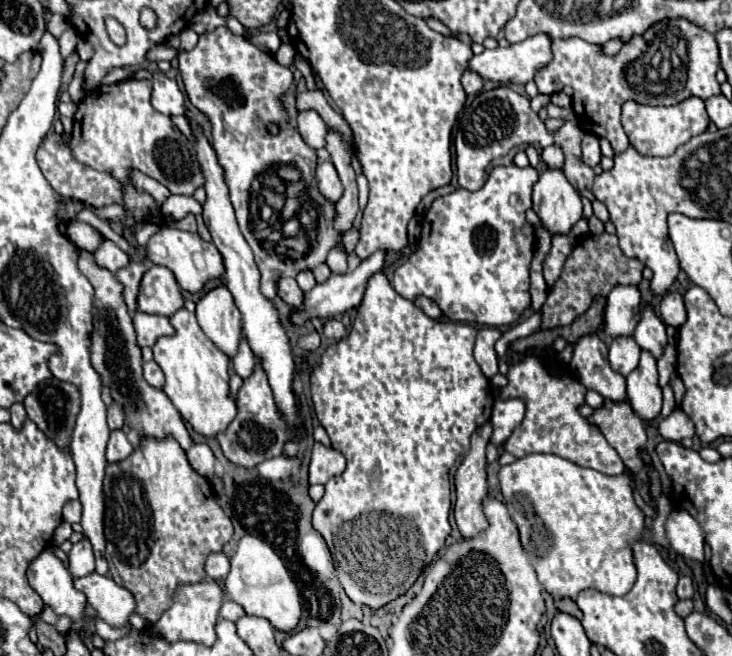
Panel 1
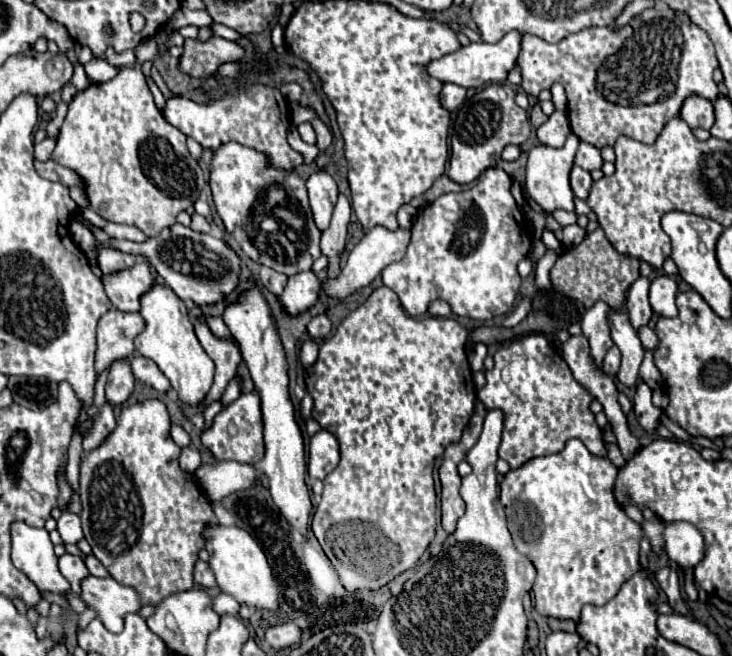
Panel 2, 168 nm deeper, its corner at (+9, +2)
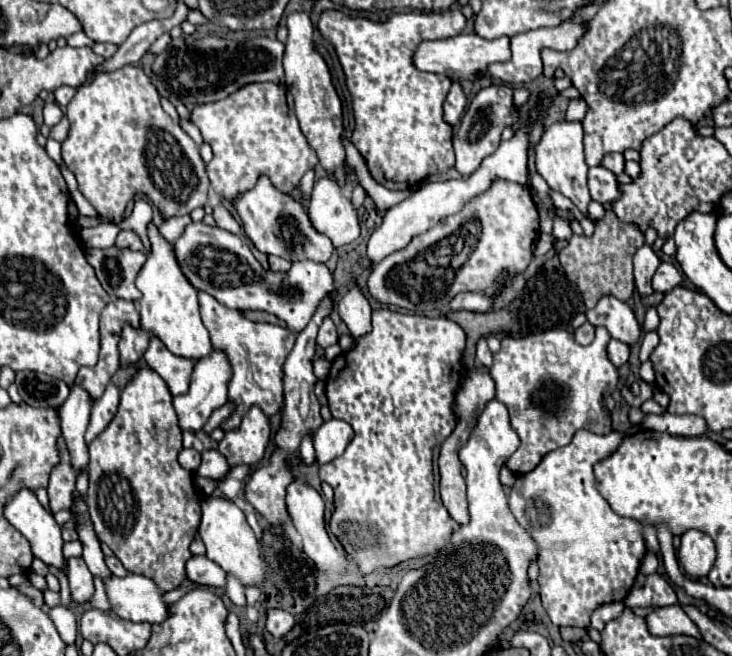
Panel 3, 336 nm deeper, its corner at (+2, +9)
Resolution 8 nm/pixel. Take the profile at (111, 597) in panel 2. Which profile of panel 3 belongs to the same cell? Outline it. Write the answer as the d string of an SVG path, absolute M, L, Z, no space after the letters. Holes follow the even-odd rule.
M142 575L110 577L104 583L112 611L134 623L162 623L168 617L168 603L158 585Z

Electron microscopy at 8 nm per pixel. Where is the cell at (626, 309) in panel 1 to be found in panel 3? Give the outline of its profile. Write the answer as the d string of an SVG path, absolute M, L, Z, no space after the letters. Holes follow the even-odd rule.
M560 327L534 335L518 338L505 335L502 338L502 349L494 355L496 363L492 363L489 371L496 383L496 399L508 407L510 425L520 437L520 447L506 461L506 467L510 471L518 475L530 473L546 453L568 445L574 433L580 429L592 431L596 435L608 435L612 431L610 413L604 405L604 397L616 389L618 371L606 357L606 341L610 341L610 333L606 333L606 329L602 327L596 327L596 339L586 347L576 343L571 331Z

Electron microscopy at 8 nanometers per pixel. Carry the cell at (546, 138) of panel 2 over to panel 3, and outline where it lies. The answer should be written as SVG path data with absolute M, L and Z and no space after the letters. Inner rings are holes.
M574 99L574 101L570 101L570 105L568 105L566 119L568 119L568 121L582 121L586 113L588 113L586 101L584 101L584 99Z

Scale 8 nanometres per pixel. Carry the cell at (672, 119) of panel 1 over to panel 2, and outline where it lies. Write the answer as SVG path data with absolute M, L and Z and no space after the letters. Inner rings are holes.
M689 96L681 110L679 110L679 118L683 122L687 122L687 126L691 130L695 128L705 128L709 130L711 124L715 122L715 116L713 116L713 104L707 100L707 98L701 98L701 96Z

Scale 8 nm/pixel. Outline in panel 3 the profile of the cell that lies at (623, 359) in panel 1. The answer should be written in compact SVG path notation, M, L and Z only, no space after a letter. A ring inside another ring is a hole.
M610 339L606 351L608 351L608 359L610 359L616 367L624 365L624 363L628 361L628 355L630 355L630 347L628 347L626 343L622 343L622 341L616 341L616 339Z

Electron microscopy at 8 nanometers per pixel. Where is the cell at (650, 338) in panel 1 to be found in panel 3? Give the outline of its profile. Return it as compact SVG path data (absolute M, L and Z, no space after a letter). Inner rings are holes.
M644 245L636 251L634 255L634 281L636 281L636 289L640 295L646 293L654 293L650 281L654 271L660 265L660 257L654 253L654 249L650 245Z

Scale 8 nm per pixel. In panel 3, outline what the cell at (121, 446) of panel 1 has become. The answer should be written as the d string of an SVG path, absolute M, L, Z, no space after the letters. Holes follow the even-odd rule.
M110 383L104 395L96 399L92 405L92 417L86 431L86 443L92 443L92 439L96 439L96 435L100 435L106 429L106 425L112 421L118 409L118 403L120 403L120 389L114 383Z

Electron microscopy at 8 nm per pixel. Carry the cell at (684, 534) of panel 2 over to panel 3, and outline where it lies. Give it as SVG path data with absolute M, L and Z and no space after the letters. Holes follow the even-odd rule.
M690 529L682 535L682 543L678 549L678 563L690 577L694 579L706 577L714 561L716 561L716 547L706 533Z

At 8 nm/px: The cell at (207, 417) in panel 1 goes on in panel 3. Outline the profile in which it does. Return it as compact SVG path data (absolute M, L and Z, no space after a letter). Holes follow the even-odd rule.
M154 223L148 225L148 239L150 239L150 253L146 255L146 263L142 265L136 287L142 291L140 299L140 325L150 329L154 337L162 337L164 345L180 357L200 359L212 353L210 335L204 327L198 311L198 289L186 279L180 269L180 263L174 255L174 245L166 241Z

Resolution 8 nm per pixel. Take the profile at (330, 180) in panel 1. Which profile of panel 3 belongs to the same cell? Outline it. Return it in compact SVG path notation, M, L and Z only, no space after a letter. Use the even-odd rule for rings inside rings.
M332 177L316 181L308 203L308 217L312 227L324 233L336 249L354 243L360 237L358 211L348 199L344 199Z

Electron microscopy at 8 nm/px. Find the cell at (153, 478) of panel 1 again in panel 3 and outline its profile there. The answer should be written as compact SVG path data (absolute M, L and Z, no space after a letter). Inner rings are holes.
M142 367L126 383L114 419L90 443L88 451L90 489L86 505L100 543L106 543L130 573L152 579L162 591L180 587L180 583L186 579L184 565L192 557L188 545L198 537L202 497L192 485L192 473L186 473L186 469L178 465L176 457L182 451L182 431L178 425L174 425L174 407L168 385L154 369Z

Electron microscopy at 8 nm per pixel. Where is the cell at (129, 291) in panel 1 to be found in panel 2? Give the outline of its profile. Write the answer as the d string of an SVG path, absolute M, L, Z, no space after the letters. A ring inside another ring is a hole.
M103 248L97 256L97 264L99 268L105 272L105 274L117 274L121 270L127 270L131 268L133 264L137 262L137 256L131 256L131 254L123 254L119 250L113 250L113 248Z

